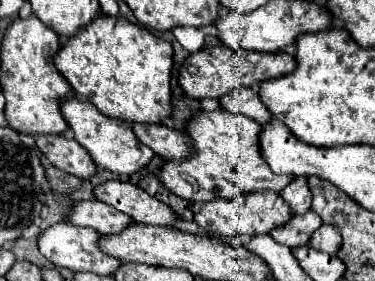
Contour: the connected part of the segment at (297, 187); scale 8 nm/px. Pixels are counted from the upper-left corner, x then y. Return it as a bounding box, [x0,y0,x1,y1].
[281,176,311,214]

